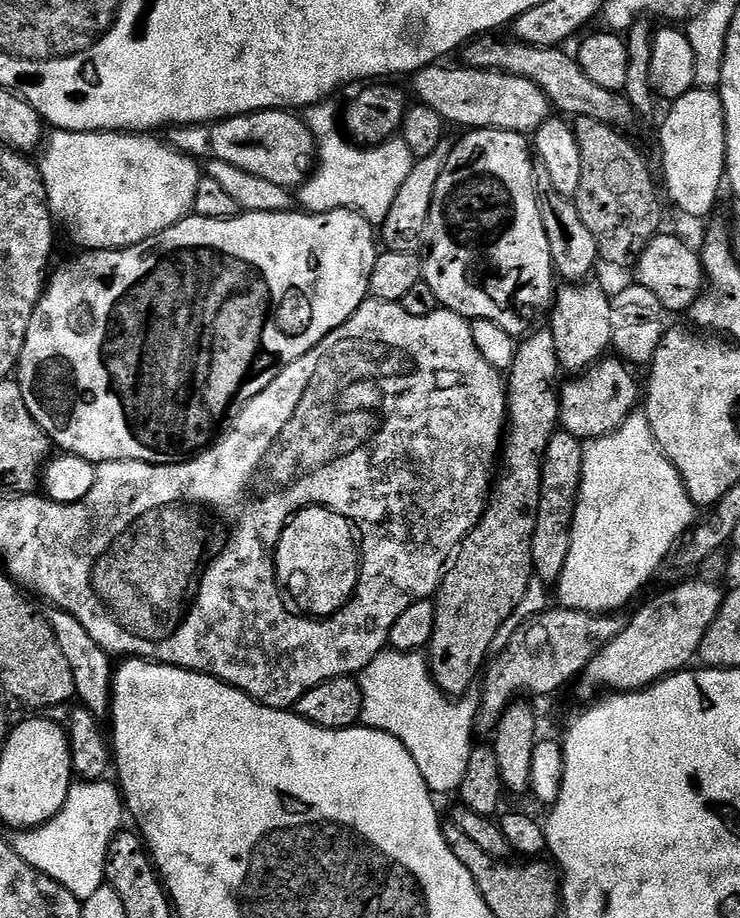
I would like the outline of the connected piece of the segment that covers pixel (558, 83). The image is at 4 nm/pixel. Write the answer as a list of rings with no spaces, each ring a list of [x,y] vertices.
[[[477,38],[463,49],[463,63],[469,68],[481,68],[491,72],[505,72],[510,76],[524,78],[530,82],[534,82],[534,86],[538,86],[538,90],[542,90],[546,94],[549,104],[557,113],[563,114],[568,118],[594,118],[594,122],[602,122],[609,124],[612,128],[628,130],[632,123],[636,124],[638,117],[634,106],[628,101],[624,92],[611,92],[610,90],[602,90],[602,86],[598,86],[596,82],[590,82],[590,78],[586,78],[586,74],[581,70],[580,63],[576,61],[575,55],[564,53],[563,47],[559,48],[534,48],[529,44],[522,44],[515,39],[509,40],[492,40],[496,38]]]

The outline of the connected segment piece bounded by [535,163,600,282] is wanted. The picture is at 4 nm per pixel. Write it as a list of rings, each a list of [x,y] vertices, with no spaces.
[[[537,163],[536,197],[538,198],[538,214],[542,214],[542,227],[546,230],[546,242],[550,242],[550,258],[557,277],[564,282],[584,282],[598,265],[600,251],[596,245],[596,236],[590,234],[586,222],[582,222],[582,214],[578,214],[575,203],[569,197],[558,194],[550,183],[550,173],[546,166]]]

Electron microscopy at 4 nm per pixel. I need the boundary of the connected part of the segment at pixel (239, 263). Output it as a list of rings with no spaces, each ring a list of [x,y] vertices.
[[[343,208],[333,212],[241,212],[229,220],[215,220],[189,214],[174,226],[146,238],[129,248],[110,252],[84,250],[77,260],[64,264],[51,273],[44,294],[30,318],[26,342],[18,365],[18,379],[26,410],[42,426],[49,440],[61,453],[91,460],[93,465],[108,460],[141,460],[147,464],[174,464],[195,457],[216,443],[233,419],[286,366],[302,358],[322,338],[345,324],[361,304],[369,299],[370,270],[378,255],[378,236],[373,225],[356,212]]]

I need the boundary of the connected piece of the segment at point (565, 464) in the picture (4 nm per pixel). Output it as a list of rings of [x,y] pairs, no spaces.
[[[558,430],[546,446],[544,465],[542,466],[542,490],[538,502],[538,522],[534,526],[532,539],[532,571],[535,579],[548,586],[559,580],[564,563],[570,552],[572,537],[572,519],[576,513],[576,503],[580,497],[582,482],[582,462],[584,444],[568,432]]]

